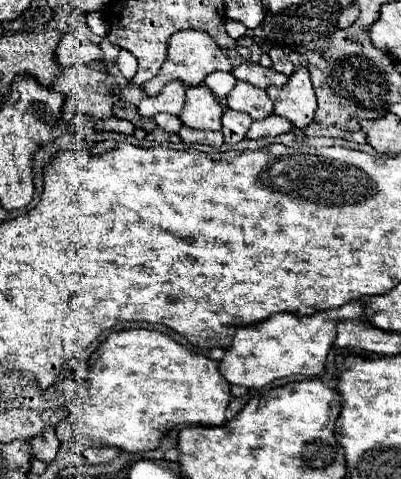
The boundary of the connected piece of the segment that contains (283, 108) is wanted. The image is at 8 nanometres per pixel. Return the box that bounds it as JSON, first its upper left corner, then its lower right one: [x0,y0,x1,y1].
[268,67,316,129]

